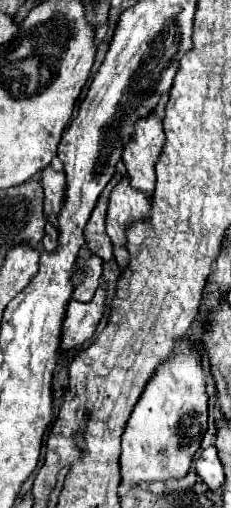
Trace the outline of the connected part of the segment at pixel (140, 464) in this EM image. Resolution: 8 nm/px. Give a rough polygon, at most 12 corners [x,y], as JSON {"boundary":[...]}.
{"boundary":[[198,348],[154,370],[122,436],[126,484],[184,478],[206,434]]}

